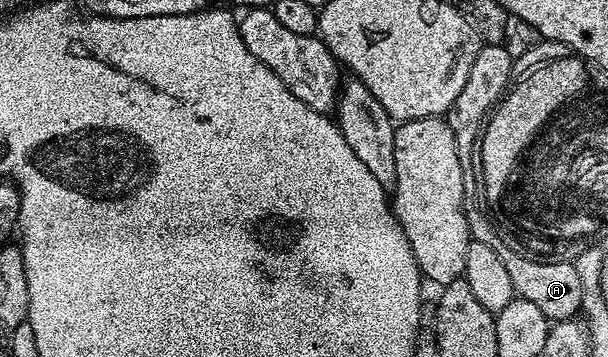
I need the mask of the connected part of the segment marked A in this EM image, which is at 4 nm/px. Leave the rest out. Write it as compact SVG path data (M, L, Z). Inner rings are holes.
M483 44L477 58L473 58L473 67L469 69L469 78L465 78L465 86L461 86L461 94L453 98L453 106L445 114L449 130L453 130L453 138L457 142L457 158L461 158L461 166L464 168L463 209L467 211L467 225L472 237L485 242L485 246L490 246L500 256L501 262L505 262L505 270L509 273L509 279L513 281L516 297L525 302L533 302L533 306L538 306L541 314L545 314L549 322L569 320L578 317L583 306L581 277L577 275L574 263L533 262L529 258L524 258L521 254L517 254L514 243L506 244L499 237L498 230L491 225L490 218L483 213L481 180L475 169L477 141L480 139L481 129L489 113L508 91L512 83L511 76L513 77L513 57L509 54L509 50L502 44Z

